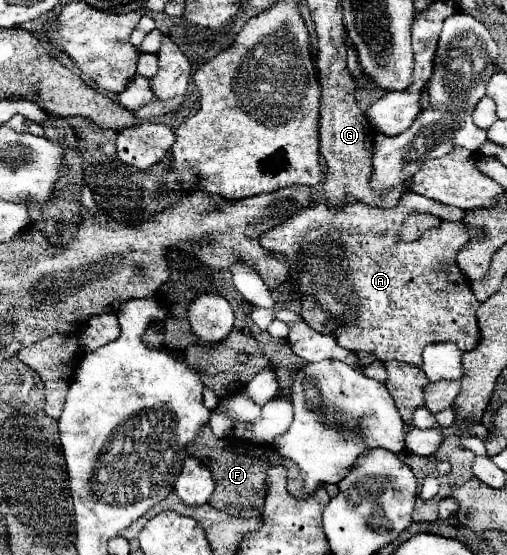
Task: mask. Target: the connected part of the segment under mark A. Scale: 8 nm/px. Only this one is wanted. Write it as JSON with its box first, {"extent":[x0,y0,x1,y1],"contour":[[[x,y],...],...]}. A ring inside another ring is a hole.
{"extent":[260,190,482,366],"contour":[[[410,190],[402,194],[398,206],[392,210],[370,208],[356,200],[346,200],[346,204],[340,208],[328,208],[326,200],[320,198],[316,206],[304,208],[284,224],[268,230],[260,242],[270,252],[282,252],[288,256],[288,282],[292,282],[300,296],[314,294],[320,306],[344,324],[334,334],[340,346],[374,354],[380,362],[398,360],[420,366],[422,350],[428,344],[454,342],[462,352],[470,352],[480,344],[482,338],[476,320],[476,310],[482,306],[482,302],[478,302],[478,298],[472,294],[470,282],[464,278],[464,272],[460,272],[456,264],[458,252],[464,250],[472,240],[472,232],[464,222],[452,222],[460,218],[464,218],[464,210],[440,204]],[[410,212],[428,212],[440,216],[442,224],[438,228],[430,228],[414,242],[402,242],[398,232]]]}

